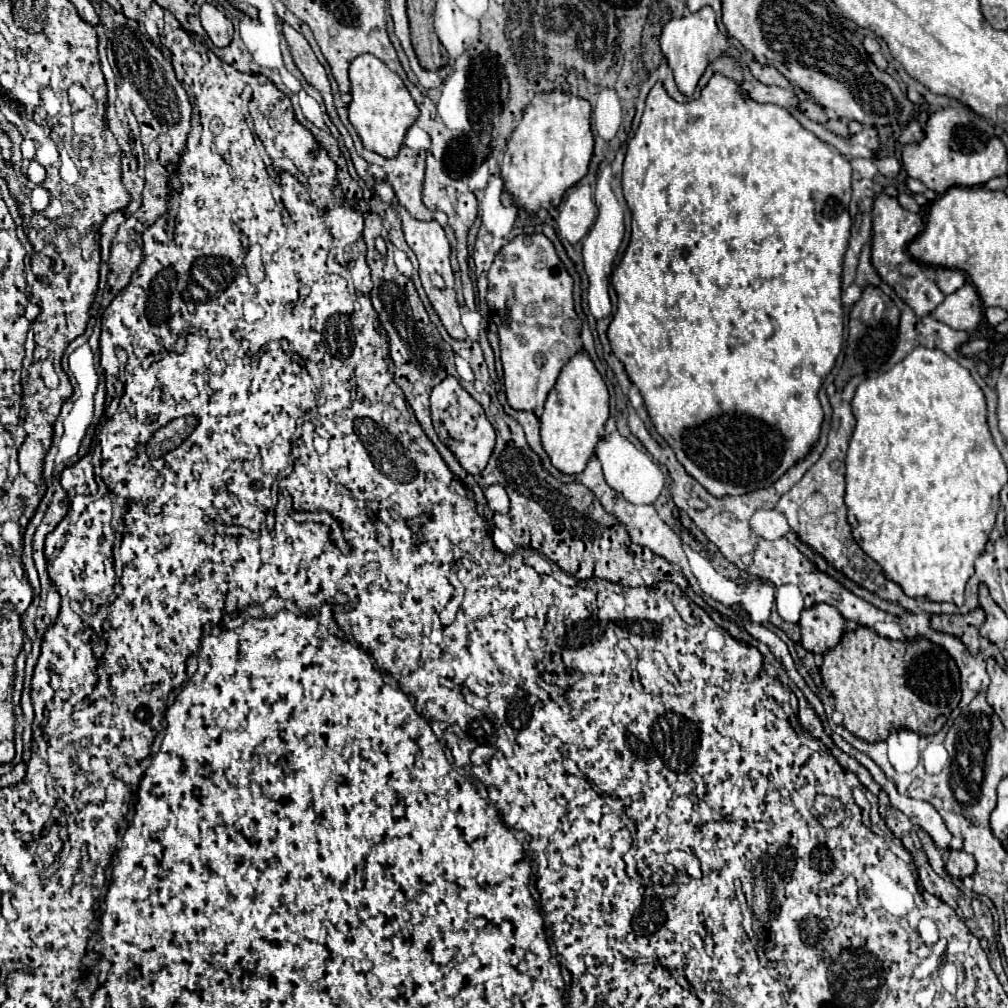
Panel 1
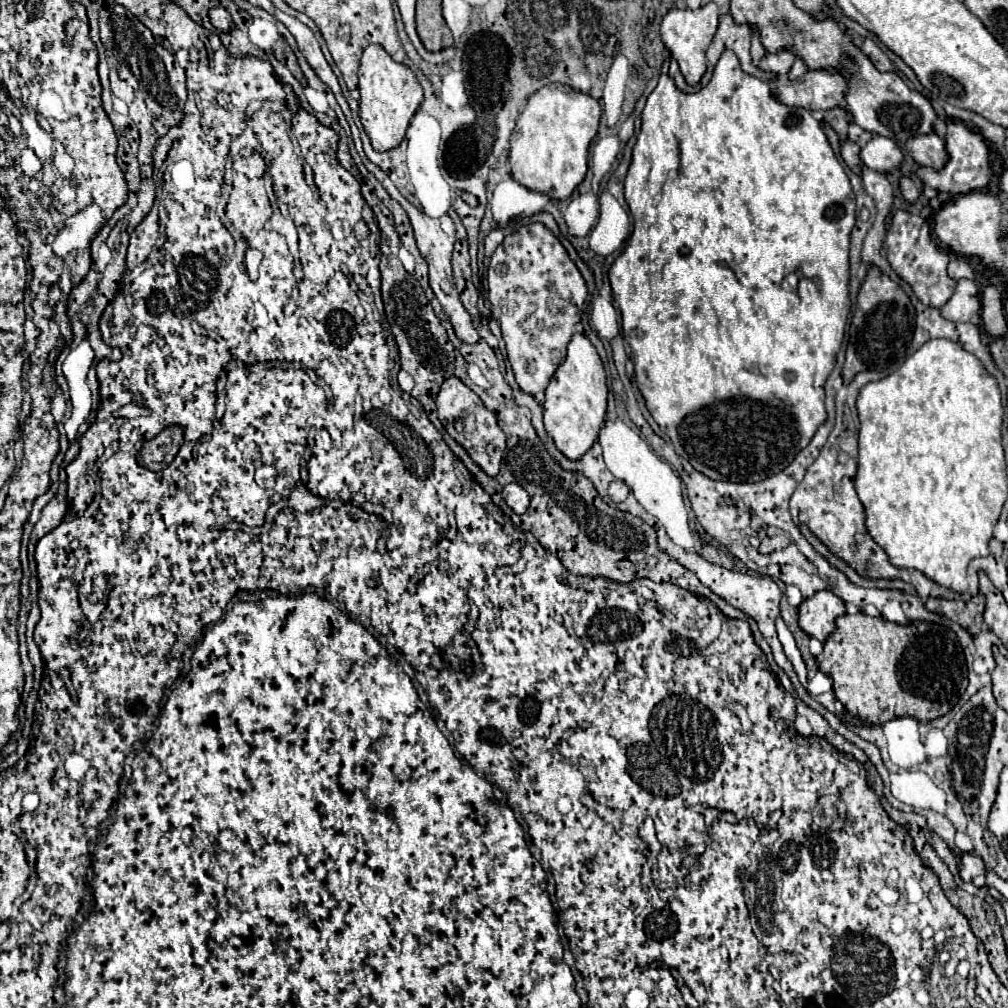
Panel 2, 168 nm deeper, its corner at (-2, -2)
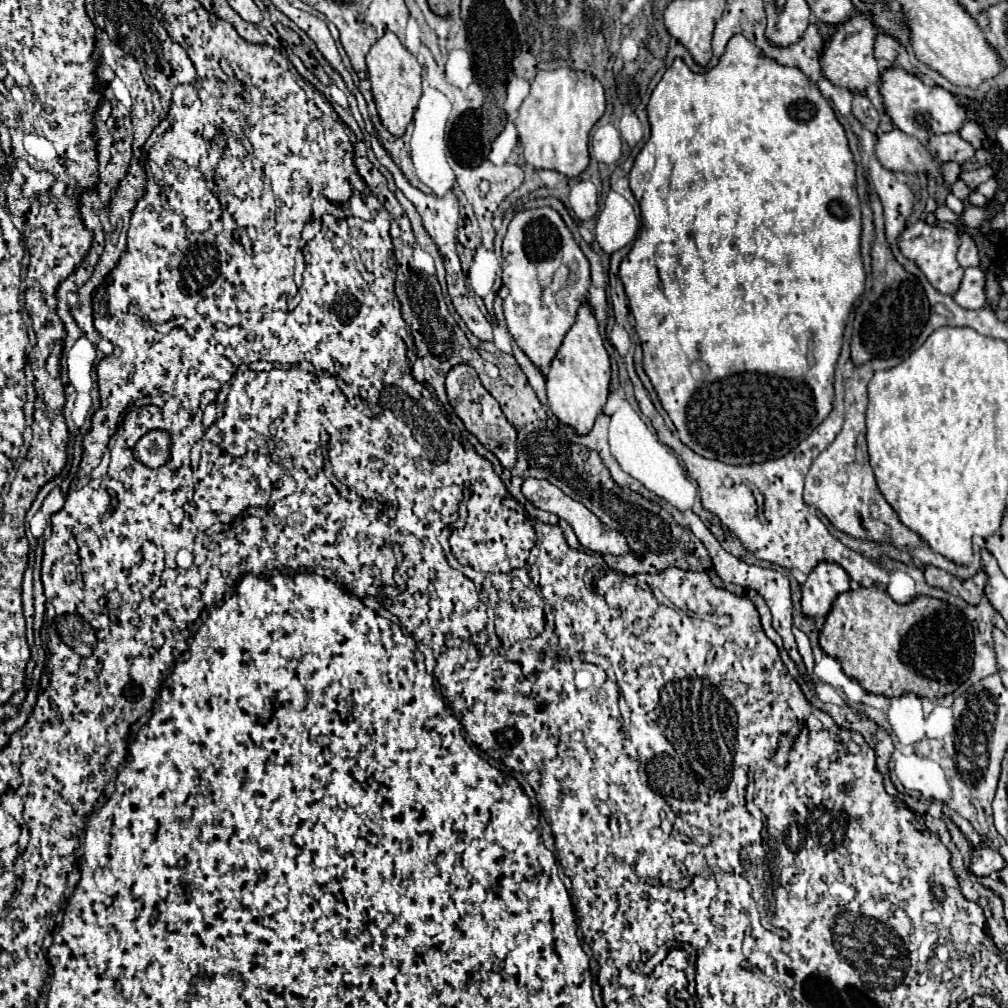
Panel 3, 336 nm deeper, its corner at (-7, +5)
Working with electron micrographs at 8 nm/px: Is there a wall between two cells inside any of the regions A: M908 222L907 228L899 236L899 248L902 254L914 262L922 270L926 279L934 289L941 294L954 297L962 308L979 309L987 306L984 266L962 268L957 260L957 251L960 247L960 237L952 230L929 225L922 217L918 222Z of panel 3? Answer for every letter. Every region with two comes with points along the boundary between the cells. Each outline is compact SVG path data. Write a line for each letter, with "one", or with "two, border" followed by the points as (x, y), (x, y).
A: two, border (965, 269), (959, 288), (953, 295)

